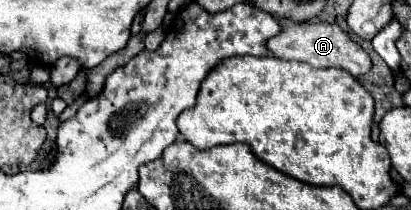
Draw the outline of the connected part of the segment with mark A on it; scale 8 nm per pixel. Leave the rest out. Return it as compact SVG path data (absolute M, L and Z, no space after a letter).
M278 19L280 33L268 39L268 51L286 61L300 61L308 63L312 67L338 67L348 71L354 77L360 77L366 73L366 69L372 67L372 61L368 53L354 43L348 33L344 33L338 25L332 23L296 23L292 19Z

